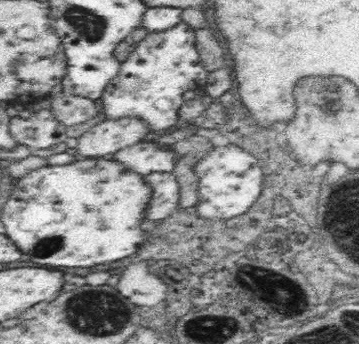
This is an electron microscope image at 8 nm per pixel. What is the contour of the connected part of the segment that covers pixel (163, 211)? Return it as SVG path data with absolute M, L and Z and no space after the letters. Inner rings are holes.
M154 172L146 176L146 180L150 180L150 186L154 188L154 200L150 200L150 220L162 220L174 209L180 208L182 192L174 172Z

